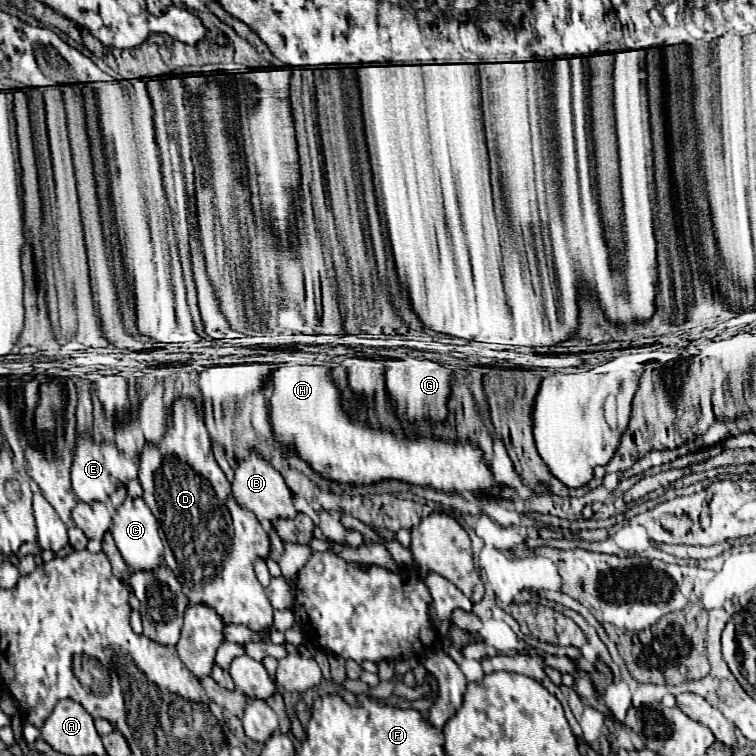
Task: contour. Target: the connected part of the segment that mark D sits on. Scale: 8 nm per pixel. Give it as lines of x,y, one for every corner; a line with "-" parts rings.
194,399
174,401
172,427
164,433
160,443
146,445
144,451
140,453
138,479
144,489
142,499
158,517
158,523
172,547
180,571
178,581
184,585
184,593
190,599
190,603
202,603
214,607
226,625
234,623
234,625
248,625
252,629
268,629
272,625
274,609
266,597
264,587
258,583
252,565
256,557
268,557
270,541
256,515
234,499
230,491
230,481
226,479
226,475
222,473
222,469
218,467
212,455
210,437

